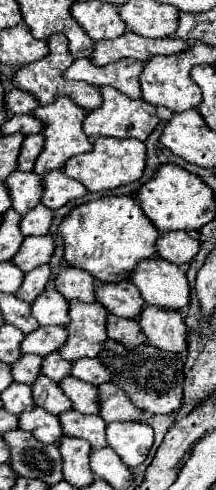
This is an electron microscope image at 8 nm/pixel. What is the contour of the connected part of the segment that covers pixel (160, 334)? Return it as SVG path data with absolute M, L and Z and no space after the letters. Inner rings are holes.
M143 306L137 322L149 344L169 352L183 352L187 348L187 332L181 312L157 306Z

